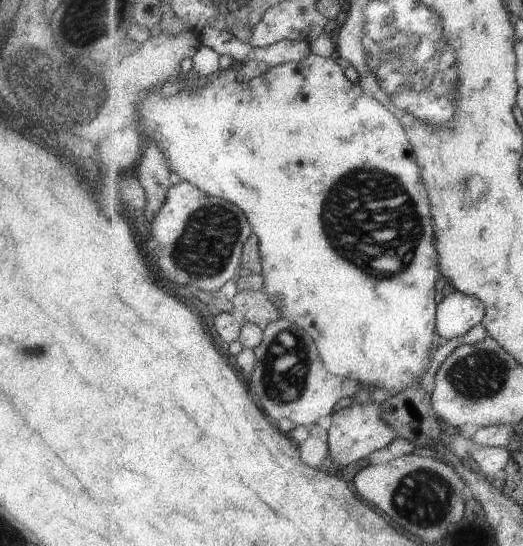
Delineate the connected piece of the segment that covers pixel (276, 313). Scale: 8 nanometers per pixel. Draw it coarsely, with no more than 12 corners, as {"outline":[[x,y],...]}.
{"outline":[[266,289],[241,290],[232,301],[248,322],[283,316]]}

